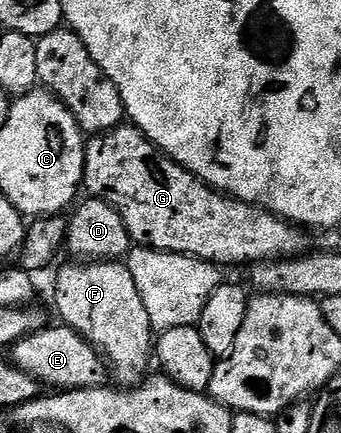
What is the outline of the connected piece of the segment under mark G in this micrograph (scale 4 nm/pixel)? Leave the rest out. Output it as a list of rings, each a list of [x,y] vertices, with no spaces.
[[[132,124],[116,126],[114,130],[109,130],[106,134],[93,136],[88,139],[85,147],[85,180],[83,186],[86,191],[89,189],[87,191],[88,197],[110,202],[115,207],[119,212],[119,216],[123,216],[123,224],[127,224],[127,232],[134,243],[140,244],[142,247],[149,247],[152,250],[185,254],[187,257],[211,262],[218,268],[226,268],[225,266],[241,266],[244,262],[256,264],[258,262],[275,262],[283,258],[300,258],[310,249],[308,238],[310,235],[302,227],[294,226],[293,223],[277,217],[276,214],[270,214],[269,211],[261,209],[260,206],[252,206],[246,202],[240,202],[238,198],[230,198],[229,195],[214,190],[212,186],[206,186],[191,171],[184,170],[176,160],[167,157],[157,145],[145,137],[145,133],[142,130],[137,129]]]

